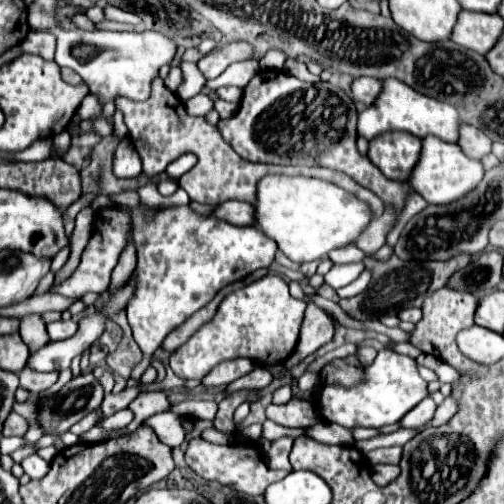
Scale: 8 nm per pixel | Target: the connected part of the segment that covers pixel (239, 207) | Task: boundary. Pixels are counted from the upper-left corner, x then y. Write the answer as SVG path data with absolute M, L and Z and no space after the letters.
M221 202L215 206L217 218L225 218L225 222L235 226L253 226L255 222L255 208L247 202Z

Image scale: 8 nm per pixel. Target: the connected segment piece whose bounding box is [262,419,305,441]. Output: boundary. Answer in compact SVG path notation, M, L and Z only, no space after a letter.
M266 420L263 424L262 429L262 437L273 441L277 438L280 438L281 436L293 436L294 439L297 437L303 436L305 433L305 429L302 428L285 428L283 426L279 426L278 424L275 424L271 420Z

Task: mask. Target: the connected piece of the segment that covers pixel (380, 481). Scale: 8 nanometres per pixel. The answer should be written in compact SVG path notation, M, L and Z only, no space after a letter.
M375 464L375 466L371 466L371 478L373 478L373 482L377 486L387 486L397 476L399 476L399 466L391 466L391 464Z

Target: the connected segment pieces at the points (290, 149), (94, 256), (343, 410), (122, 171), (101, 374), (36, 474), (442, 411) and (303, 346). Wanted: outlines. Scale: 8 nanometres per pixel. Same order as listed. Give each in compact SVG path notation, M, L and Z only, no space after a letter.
M259 72L245 86L237 114L219 120L217 126L223 140L227 140L241 158L267 164L309 164L319 158L319 166L345 172L357 184L375 192L385 204L393 206L397 216L411 194L409 182L391 182L367 156L359 154L355 104L341 88L337 90L329 82L311 84L285 72Z
M111 204L107 208L99 208L95 212L95 224L93 224L89 244L83 250L81 266L73 272L73 276L69 280L55 286L55 294L63 294L63 296L69 296L69 298L81 298L87 292L95 292L95 294L107 292L111 272L113 272L121 252L129 244L129 234L131 234L131 216L129 216L127 210L123 210L117 204Z
M381 350L375 358L375 362L365 370L367 380L355 388L337 388L337 386L323 386L319 392L319 412L327 422L341 424L345 428L355 428L355 426L365 426L365 428L381 428L385 424L395 424L399 422L411 408L415 408L429 392L427 392L427 382L419 376L417 372L417 362L409 356L401 356L393 350Z
M121 140L113 154L113 172L119 178L135 178L141 174L141 162L131 140Z
M97 366L95 368L95 378L103 384L103 390L105 390L105 394L109 394L111 390L113 390L113 384L115 384L115 378L113 378L113 374L107 370L107 368L101 368L101 366Z
M37 454L25 458L25 460L21 462L21 466L23 466L25 474L27 474L31 480L41 480L41 478L49 472L49 462L45 462L43 458L39 458Z
M449 396L449 398L445 398L445 400L443 400L443 404L441 404L441 406L437 406L437 412L435 412L433 420L431 420L427 426L423 426L423 428L419 429L419 432L425 430L425 428L429 428L429 426L441 426L441 424L445 424L445 422L455 414L455 410L457 410L455 400L453 400L451 396Z
M309 304L307 312L305 312L305 320L301 324L299 344L297 344L295 352L285 360L285 370L291 370L303 358L307 358L315 350L319 350L323 344L327 344L333 338L333 332L335 332L333 318L327 312L323 312L321 308L317 308L315 304Z

